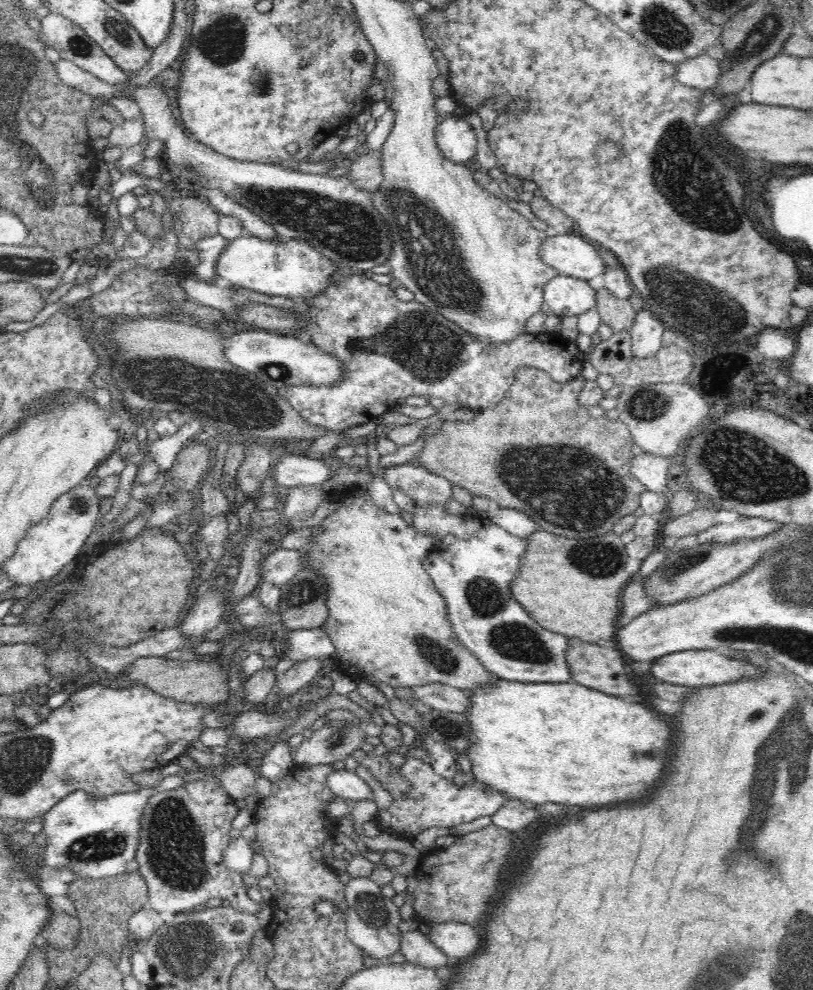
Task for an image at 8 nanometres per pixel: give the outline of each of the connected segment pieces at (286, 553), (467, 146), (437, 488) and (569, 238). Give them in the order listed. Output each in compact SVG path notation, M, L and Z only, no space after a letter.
M267 549L261 564L261 580L282 586L301 570L302 552L291 549Z
M453 116L438 124L436 140L446 159L458 164L474 159L478 136L463 116Z
M415 462L384 469L386 483L401 488L414 502L446 505L452 498L452 483L442 476L430 474Z
M565 231L546 237L539 246L539 257L556 269L558 275L590 280L600 276L608 266L583 236Z

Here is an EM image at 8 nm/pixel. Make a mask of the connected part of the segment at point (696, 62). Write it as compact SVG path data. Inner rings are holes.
M702 55L698 58L688 58L686 62L680 62L680 64L676 63L673 77L684 86L710 92L721 77L721 72L718 59Z

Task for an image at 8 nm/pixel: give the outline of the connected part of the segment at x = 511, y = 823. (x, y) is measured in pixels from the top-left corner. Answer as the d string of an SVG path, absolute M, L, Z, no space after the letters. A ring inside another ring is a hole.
M526 801L506 803L491 816L491 820L496 826L512 832L526 829L538 822L538 812L530 806Z

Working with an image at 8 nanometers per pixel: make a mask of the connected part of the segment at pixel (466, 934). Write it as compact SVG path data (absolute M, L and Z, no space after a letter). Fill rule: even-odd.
M462 922L433 923L431 931L427 936L432 945L455 961L472 954L483 942L478 926L468 926Z

